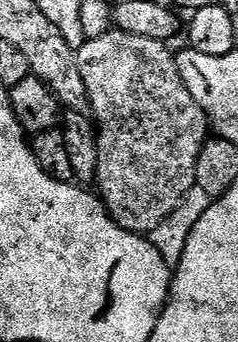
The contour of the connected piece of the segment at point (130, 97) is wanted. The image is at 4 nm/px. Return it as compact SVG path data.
M117 27L77 46L89 112L98 130L97 192L111 217L125 229L151 231L173 212L196 184L196 163L208 136L206 113L200 103L192 99L178 70L175 54L170 54L168 46L166 41L156 37L126 32Z

